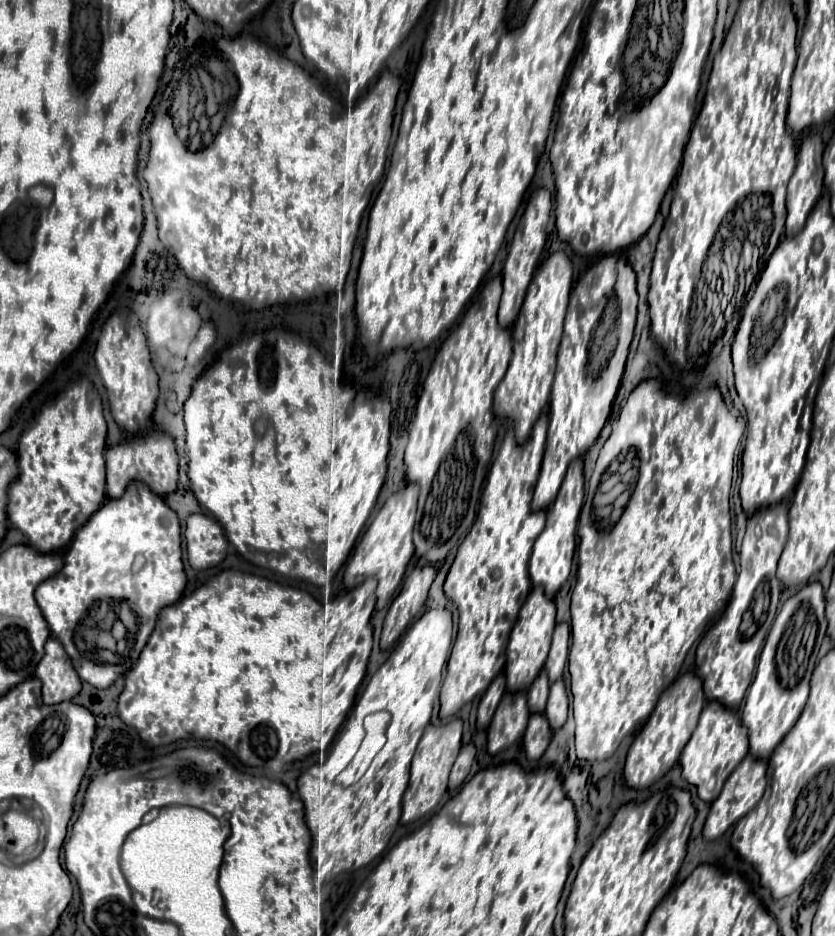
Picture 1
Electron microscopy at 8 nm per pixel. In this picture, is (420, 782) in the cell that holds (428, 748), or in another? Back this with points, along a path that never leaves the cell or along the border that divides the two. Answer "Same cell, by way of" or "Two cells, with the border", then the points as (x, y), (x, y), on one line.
Same cell, by way of (417, 779)

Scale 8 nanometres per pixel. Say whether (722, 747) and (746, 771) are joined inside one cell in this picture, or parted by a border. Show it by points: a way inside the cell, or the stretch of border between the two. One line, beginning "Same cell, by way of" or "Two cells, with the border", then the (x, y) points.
Two cells, with the border (710, 803), (713, 803), (719, 797), (727, 778), (739, 766), (743, 758), (749, 754)

